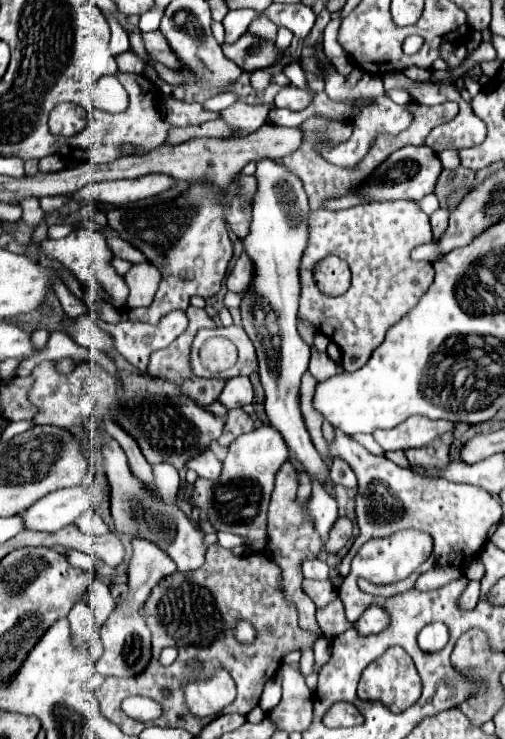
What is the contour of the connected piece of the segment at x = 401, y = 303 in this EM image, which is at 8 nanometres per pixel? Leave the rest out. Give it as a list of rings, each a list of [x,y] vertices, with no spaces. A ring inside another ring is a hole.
[[[388,201],[388,203],[368,203],[358,205],[348,211],[324,211],[316,209],[308,213],[308,247],[304,249],[302,261],[300,261],[300,307],[298,307],[298,321],[306,323],[314,331],[324,333],[330,337],[344,355],[344,369],[346,371],[358,371],[366,365],[372,351],[384,341],[386,331],[400,321],[426,293],[430,283],[434,281],[434,269],[430,263],[416,263],[410,259],[410,253],[414,247],[428,243],[432,239],[432,225],[426,213],[418,209],[416,203],[408,201]],[[328,255],[336,255],[347,262],[352,271],[352,285],[350,289],[340,297],[324,295],[316,281],[314,281],[314,267],[320,259]]]

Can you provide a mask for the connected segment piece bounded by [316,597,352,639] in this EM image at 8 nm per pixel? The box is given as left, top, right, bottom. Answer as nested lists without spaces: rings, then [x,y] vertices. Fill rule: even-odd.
[[[340,597],[330,601],[326,607],[320,607],[316,611],[316,621],[322,627],[324,637],[328,637],[328,639],[334,639],[336,635],[344,633],[352,625],[352,623],[348,623],[348,619],[344,615],[344,605],[342,605]]]

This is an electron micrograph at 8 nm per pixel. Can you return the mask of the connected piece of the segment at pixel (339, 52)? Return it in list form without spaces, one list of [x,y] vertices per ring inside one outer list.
[[[340,17],[332,19],[328,23],[328,27],[324,29],[324,55],[328,59],[328,63],[340,71],[340,73],[350,73],[354,67],[354,59],[342,49],[342,45],[338,43],[338,27],[340,27]]]

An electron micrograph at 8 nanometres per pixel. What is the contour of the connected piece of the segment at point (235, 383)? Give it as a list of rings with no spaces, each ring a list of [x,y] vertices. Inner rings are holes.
[[[234,377],[226,381],[226,387],[220,395],[220,403],[224,403],[228,409],[234,407],[244,407],[252,403],[254,399],[254,387],[250,377]]]

